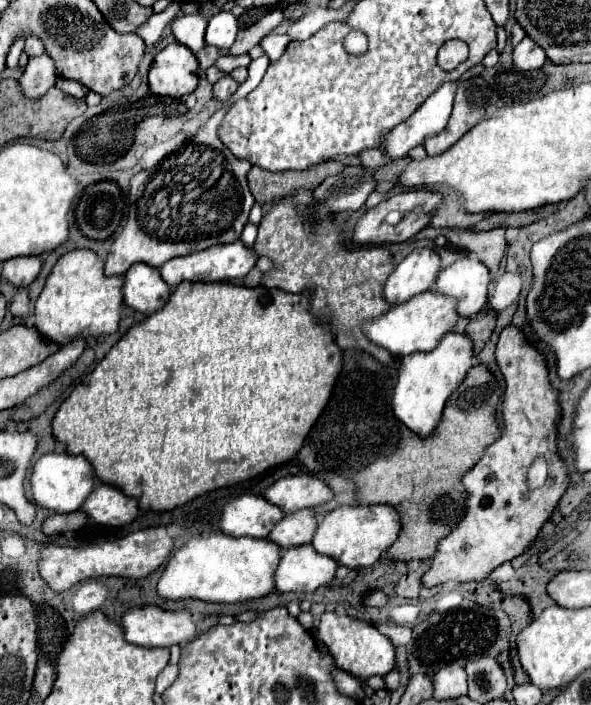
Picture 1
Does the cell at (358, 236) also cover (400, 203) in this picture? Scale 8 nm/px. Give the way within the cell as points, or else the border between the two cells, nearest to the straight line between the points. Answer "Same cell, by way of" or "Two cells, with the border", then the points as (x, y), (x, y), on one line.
Same cell, by way of (383, 211)

